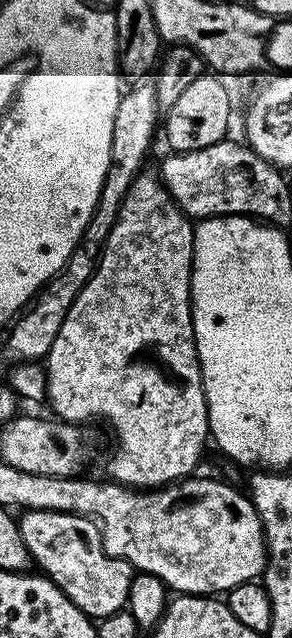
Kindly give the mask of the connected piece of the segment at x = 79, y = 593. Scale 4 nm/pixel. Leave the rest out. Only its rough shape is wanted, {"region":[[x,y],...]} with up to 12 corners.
{"region":[[25,510],[33,564],[89,617],[125,610],[134,568],[87,515]]}

